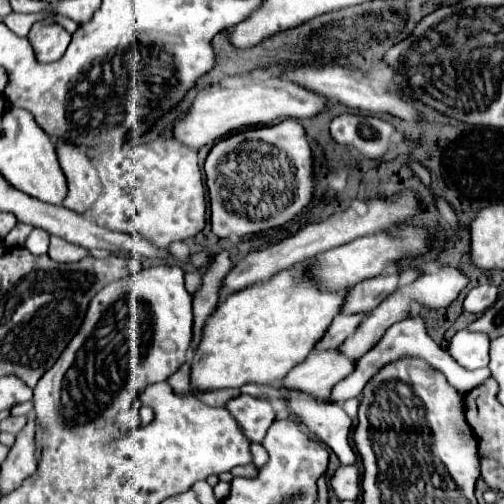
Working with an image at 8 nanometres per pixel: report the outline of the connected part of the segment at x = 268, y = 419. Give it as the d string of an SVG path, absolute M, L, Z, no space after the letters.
M247 394L229 400L227 410L239 424L243 424L243 430L251 442L261 442L275 420L275 412L267 400L259 400Z

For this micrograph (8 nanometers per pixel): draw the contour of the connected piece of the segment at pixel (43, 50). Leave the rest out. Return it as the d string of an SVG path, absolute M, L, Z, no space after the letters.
M51 16L35 22L27 38L39 62L55 62L63 58L71 42L71 34L67 34L67 30L61 24L57 24Z

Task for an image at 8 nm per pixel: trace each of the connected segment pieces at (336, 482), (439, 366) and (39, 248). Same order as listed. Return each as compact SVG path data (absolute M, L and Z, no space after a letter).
M355 464L351 466L339 466L335 474L329 480L331 490L339 500L357 500L359 496L359 468Z
M411 312L405 320L395 322L395 324L385 332L385 336L379 340L379 344L373 346L365 356L361 356L361 358L355 362L353 372L351 372L347 378L339 380L339 382L333 386L327 402L341 404L341 402L345 402L347 398L357 398L357 396L361 394L363 386L369 382L371 376L377 374L377 370L379 370L381 366L385 366L387 362L391 362L391 360L395 360L395 358L403 358L403 356L423 358L423 360L425 360L427 364L431 364L435 370L441 370L441 372L447 376L449 384L455 386L455 388L457 388L459 392L463 392L463 394L465 394L467 390L473 390L475 386L479 386L479 382L483 382L485 378L489 378L489 370L487 370L487 368L479 368L479 370L465 370L465 368L461 368L443 348L439 348L439 346L431 340L431 336L427 334L427 328L425 328L421 316Z
M35 228L35 230L29 234L25 246L27 246L33 254L45 254L47 248L49 248L49 234L47 234L45 230Z

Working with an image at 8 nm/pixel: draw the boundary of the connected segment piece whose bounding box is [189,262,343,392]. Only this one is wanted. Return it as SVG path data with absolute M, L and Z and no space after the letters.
M305 262L283 270L271 282L239 290L217 304L189 360L193 390L241 388L251 382L269 386L279 382L291 366L299 364L313 350L327 324L339 314L343 292L319 290L305 278L303 268Z

